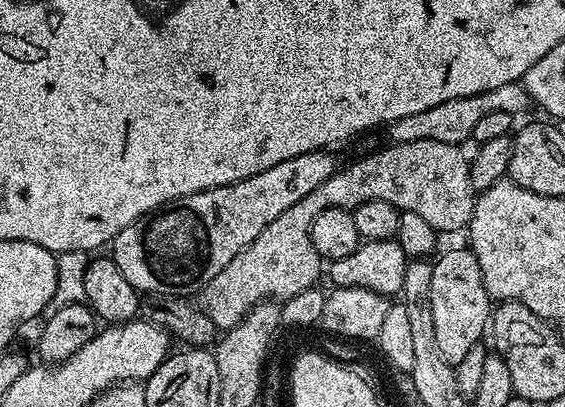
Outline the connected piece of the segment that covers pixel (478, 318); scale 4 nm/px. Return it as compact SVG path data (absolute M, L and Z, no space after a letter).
M462 247L446 255L438 254L431 273L431 314L435 320L435 341L439 345L439 353L443 353L443 361L454 365L463 361L463 356L476 343L482 342L481 334L484 331L486 334L491 323L491 300L483 285L479 261L472 250Z

